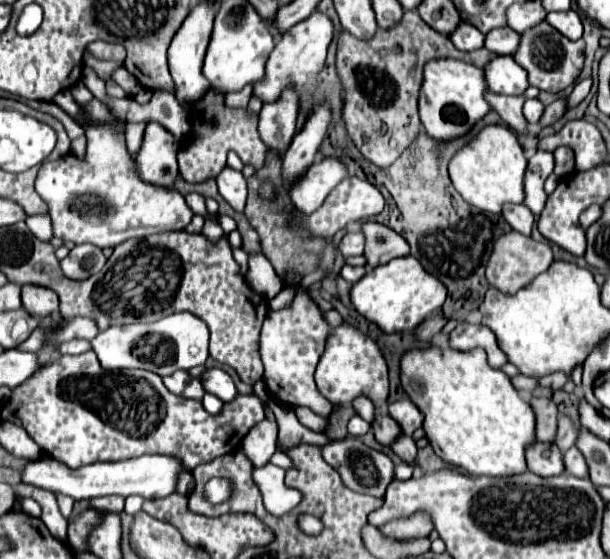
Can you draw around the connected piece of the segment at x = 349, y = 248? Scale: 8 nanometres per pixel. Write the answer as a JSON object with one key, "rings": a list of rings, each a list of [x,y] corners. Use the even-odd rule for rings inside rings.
{"rings":[[[356,231],[356,233],[346,233],[338,245],[338,251],[344,255],[344,257],[350,257],[350,255],[362,255],[364,253],[364,239],[362,239],[362,233]]]}

